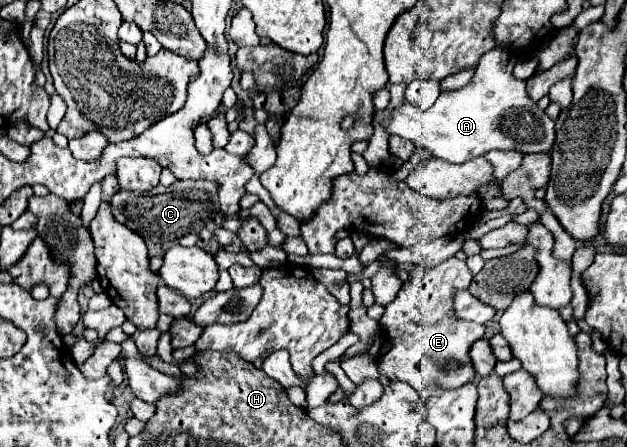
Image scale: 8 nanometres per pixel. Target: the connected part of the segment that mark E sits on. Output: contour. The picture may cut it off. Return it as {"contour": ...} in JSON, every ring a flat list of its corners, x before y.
{"contour":[[451,257,437,267,425,269,421,277,411,277,411,281,401,287,379,319,383,337,391,345,387,353,379,353,377,357,381,375,389,377,389,381,405,381,415,389,419,389,419,383,425,387,435,383,437,387,451,389,475,381,469,351,471,343,485,337,485,325,463,321,453,311,455,291,467,289,471,279,473,275,465,261]]}

